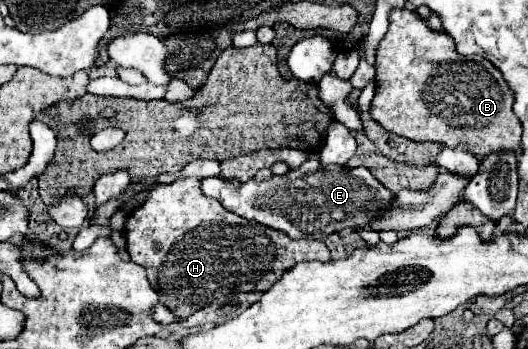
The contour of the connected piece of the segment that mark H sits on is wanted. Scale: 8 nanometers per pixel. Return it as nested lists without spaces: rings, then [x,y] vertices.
[[[197,178],[157,184],[149,198],[127,216],[127,252],[147,270],[149,284],[175,318],[187,318],[213,300],[239,292],[265,292],[281,274],[305,260],[331,260],[319,240],[291,240],[279,230],[261,226],[225,210],[201,192]]]

